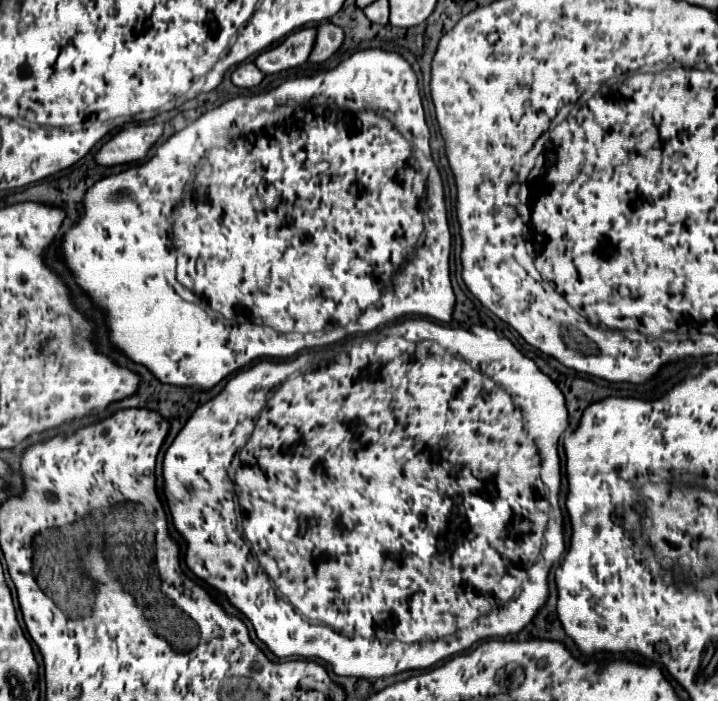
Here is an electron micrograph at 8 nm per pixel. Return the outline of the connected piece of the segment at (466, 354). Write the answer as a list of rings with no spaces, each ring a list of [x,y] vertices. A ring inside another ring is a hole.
[[[422,317],[406,318],[378,331],[349,337],[340,346],[302,352],[296,358],[262,360],[240,370],[216,398],[208,400],[188,418],[186,426],[166,450],[162,466],[164,494],[174,526],[188,542],[188,568],[220,594],[226,594],[228,600],[254,624],[256,636],[278,658],[318,658],[328,662],[338,676],[394,676],[406,670],[434,666],[442,658],[468,650],[480,640],[516,634],[542,608],[548,596],[548,570],[564,552],[562,514],[558,506],[558,440],[566,426],[568,412],[560,388],[503,334],[484,326],[462,330]],[[242,438],[248,438],[238,452],[242,470],[236,470],[232,482],[228,478],[228,468]],[[236,494],[242,510],[244,536],[236,518]]]

